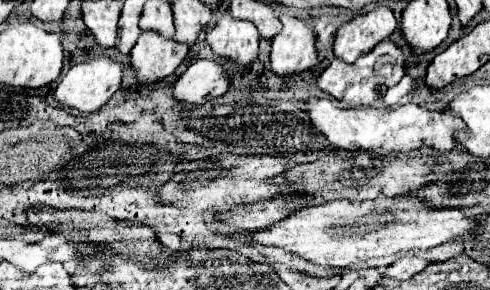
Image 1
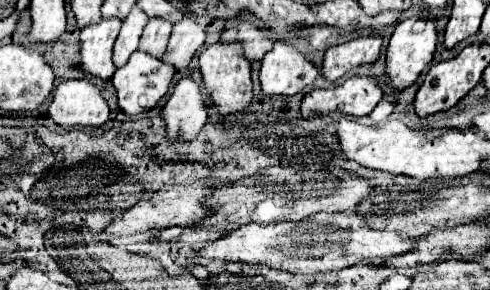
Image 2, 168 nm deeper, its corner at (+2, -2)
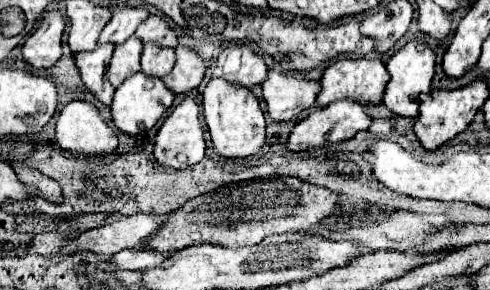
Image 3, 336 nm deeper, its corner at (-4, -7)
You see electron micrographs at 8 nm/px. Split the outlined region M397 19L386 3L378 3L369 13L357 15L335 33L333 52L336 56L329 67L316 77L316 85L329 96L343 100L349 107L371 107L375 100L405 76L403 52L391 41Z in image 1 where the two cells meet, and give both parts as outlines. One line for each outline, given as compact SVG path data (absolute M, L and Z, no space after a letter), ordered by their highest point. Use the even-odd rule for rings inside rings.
M386 3L375 4L371 12L357 15L335 33L333 52L336 59L354 64L377 44L391 38L397 28L397 21Z
M386 38L372 48L371 52L360 56L354 64L346 64L342 59L335 59L324 72L316 77L316 85L329 96L343 100L349 107L354 109L371 107L375 100L385 96L387 90L398 84L405 76L406 65L403 54L390 38Z

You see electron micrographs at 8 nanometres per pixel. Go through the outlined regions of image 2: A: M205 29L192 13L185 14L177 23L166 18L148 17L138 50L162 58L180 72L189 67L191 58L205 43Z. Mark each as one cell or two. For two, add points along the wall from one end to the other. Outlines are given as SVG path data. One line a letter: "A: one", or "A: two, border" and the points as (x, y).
A: two, border (174, 23), (168, 40), (162, 57)

